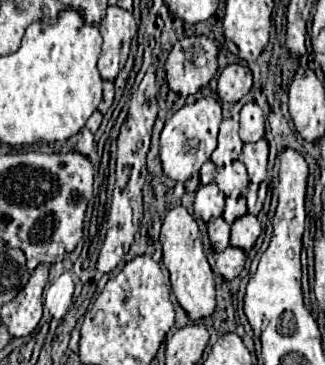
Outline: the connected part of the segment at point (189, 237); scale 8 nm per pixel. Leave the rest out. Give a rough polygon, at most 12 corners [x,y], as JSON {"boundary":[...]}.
{"boundary":[[185,207],[161,227],[163,265],[187,317],[215,311],[213,271]]}

